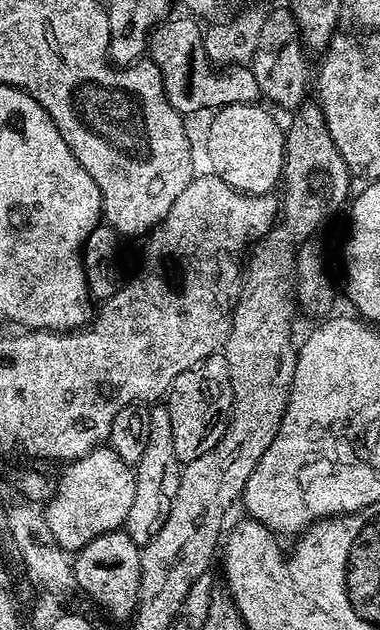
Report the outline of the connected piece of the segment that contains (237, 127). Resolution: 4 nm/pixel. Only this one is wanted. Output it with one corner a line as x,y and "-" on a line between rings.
237,104
221,106
211,115
212,123
208,126
208,162
211,173
217,174
230,188
241,190
243,194
267,194
273,191
275,184
281,181
284,173
284,136
285,131
279,126
260,104

